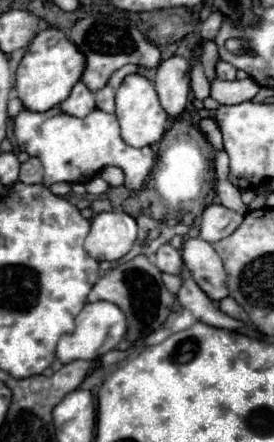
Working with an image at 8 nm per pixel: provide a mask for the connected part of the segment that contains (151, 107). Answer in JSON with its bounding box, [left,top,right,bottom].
[116,75,168,147]

